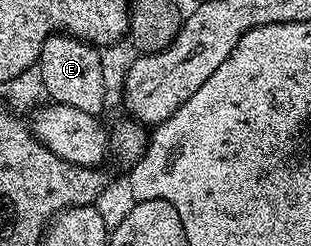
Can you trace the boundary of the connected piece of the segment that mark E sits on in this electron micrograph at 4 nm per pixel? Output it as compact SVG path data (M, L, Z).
M58 34L49 36L43 42L39 71L46 97L52 103L63 106L75 106L75 110L83 110L83 114L100 117L105 108L105 64L96 47L73 36Z

